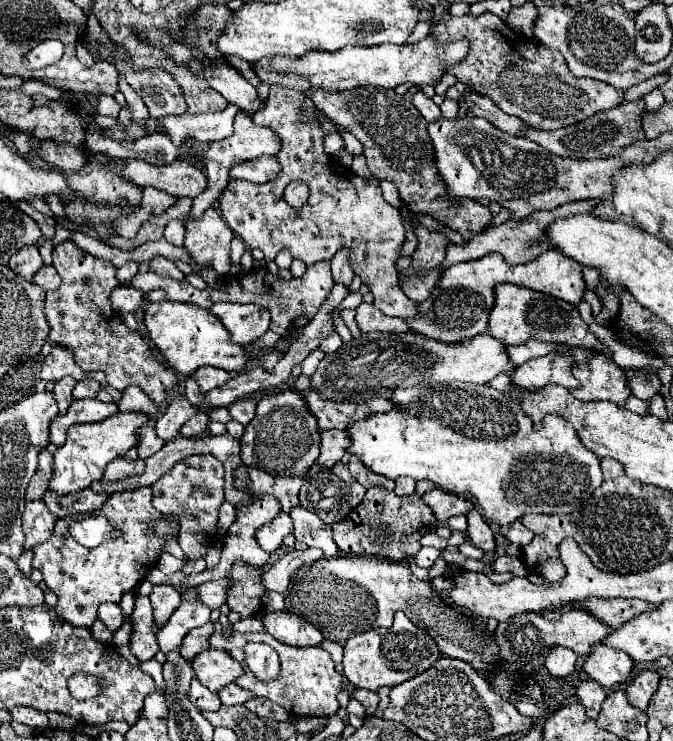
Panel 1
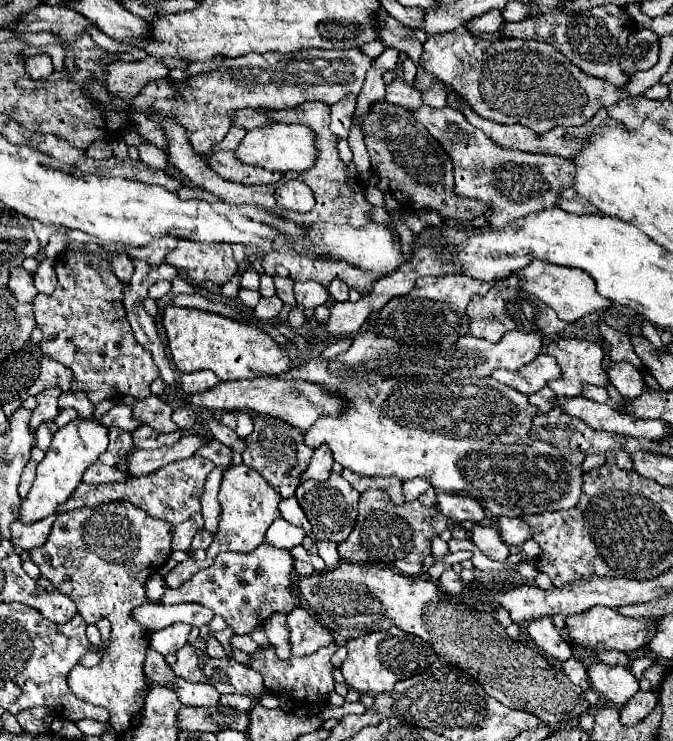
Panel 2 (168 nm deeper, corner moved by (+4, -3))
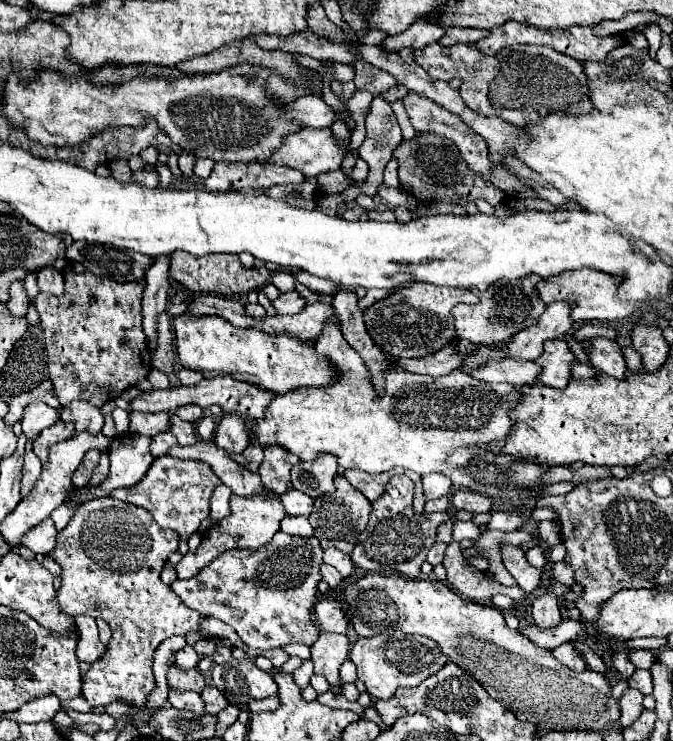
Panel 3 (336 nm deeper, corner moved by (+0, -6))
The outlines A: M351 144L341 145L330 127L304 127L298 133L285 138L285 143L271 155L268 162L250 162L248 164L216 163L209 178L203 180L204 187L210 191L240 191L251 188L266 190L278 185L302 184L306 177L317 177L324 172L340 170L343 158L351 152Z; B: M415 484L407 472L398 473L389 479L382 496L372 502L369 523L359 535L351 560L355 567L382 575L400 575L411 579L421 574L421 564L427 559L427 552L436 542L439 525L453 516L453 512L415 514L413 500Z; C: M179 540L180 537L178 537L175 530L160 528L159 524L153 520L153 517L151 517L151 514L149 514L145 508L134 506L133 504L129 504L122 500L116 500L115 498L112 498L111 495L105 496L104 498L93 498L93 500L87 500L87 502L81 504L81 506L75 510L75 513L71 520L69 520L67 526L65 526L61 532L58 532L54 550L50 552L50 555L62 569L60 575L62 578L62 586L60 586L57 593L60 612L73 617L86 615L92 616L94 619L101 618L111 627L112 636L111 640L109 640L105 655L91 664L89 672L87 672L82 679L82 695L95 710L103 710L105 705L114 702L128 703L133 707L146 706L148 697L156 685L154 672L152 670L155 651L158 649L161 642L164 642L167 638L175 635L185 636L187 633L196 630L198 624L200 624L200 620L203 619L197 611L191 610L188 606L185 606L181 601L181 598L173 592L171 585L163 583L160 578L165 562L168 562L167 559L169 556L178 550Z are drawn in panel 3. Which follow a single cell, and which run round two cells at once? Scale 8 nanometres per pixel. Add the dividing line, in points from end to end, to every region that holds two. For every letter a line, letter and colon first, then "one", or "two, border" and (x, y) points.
A: two, border (267, 162), (293, 167), (299, 170), (305, 177)
B: one
C: one

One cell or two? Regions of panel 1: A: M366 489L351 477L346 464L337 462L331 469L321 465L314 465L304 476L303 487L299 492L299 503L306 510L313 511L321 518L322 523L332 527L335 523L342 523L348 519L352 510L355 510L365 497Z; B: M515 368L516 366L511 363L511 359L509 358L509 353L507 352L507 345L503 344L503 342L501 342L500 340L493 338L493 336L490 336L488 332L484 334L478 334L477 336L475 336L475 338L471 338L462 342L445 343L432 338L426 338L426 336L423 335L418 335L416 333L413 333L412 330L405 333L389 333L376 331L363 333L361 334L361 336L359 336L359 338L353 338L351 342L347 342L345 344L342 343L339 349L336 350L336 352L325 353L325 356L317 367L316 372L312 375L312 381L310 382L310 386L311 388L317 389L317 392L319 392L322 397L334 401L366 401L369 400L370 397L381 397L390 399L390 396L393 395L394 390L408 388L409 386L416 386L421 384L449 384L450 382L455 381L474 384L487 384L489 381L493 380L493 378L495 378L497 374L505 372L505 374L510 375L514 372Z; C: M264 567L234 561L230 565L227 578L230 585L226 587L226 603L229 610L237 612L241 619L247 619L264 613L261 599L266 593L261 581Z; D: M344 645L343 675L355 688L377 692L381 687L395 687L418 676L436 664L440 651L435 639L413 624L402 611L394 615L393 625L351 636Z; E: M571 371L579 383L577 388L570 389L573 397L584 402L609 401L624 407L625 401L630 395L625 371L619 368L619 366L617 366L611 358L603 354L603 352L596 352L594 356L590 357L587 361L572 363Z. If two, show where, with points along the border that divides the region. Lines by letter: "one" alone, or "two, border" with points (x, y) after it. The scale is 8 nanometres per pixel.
A: one
B: one
C: one
D: one
E: one

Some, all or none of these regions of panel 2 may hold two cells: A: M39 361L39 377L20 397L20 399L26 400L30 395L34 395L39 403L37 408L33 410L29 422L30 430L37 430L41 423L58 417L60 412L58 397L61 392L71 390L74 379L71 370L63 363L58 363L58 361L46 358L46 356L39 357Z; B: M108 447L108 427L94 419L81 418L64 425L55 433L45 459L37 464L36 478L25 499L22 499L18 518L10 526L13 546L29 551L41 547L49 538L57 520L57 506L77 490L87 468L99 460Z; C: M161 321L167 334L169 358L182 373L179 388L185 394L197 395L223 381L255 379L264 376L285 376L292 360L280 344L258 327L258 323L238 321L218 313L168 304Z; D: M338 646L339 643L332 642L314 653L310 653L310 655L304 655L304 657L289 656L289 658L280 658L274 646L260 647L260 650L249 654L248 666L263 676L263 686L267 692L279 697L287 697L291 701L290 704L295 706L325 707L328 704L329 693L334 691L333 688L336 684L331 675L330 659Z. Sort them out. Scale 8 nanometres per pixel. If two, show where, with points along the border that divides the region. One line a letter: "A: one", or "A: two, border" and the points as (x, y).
A: two, border (62, 391), (57, 386), (48, 386), (35, 395)
B: two, border (55, 514), (48, 514), (33, 522), (25, 522), (17, 518)
C: two, border (182, 374), (207, 369), (220, 381)
D: one

